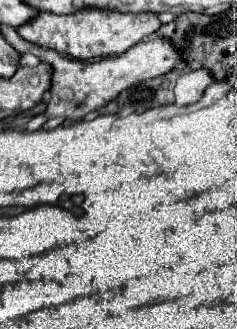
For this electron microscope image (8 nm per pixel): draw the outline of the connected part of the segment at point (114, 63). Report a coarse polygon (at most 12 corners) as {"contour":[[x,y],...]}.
{"contour":[[153,37],[97,63],[39,49],[51,65],[45,115],[65,121],[175,69],[181,51]]}

